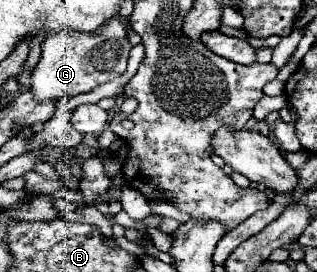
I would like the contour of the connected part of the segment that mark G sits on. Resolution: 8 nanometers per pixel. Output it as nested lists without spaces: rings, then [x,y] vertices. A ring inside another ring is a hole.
[[[115,17],[99,33],[55,33],[45,37],[41,45],[41,61],[31,73],[31,93],[35,101],[65,101],[79,93],[89,93],[95,87],[125,73],[131,45],[127,41],[125,25]]]

